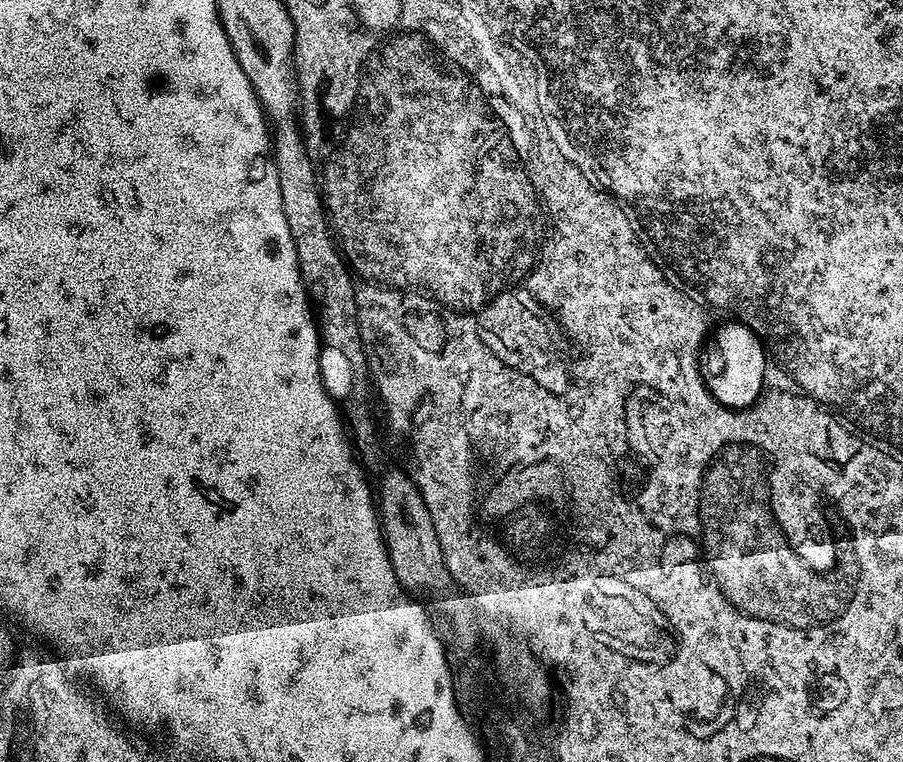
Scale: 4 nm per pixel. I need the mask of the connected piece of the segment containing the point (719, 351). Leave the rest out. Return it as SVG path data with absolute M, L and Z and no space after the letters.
M739 322L719 325L711 339L703 345L698 363L704 384L719 404L728 408L751 408L760 399L764 391L766 349L751 328Z

